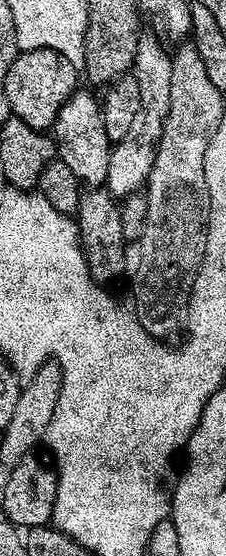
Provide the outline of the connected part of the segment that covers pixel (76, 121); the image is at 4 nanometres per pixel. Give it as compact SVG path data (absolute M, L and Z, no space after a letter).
M75 90L70 97L60 106L60 114L54 119L52 135L56 145L57 159L63 160L65 165L76 174L76 178L87 189L101 188L108 178L108 162L112 151L112 141L108 138L108 130L104 130L104 114L99 97L94 97L90 92Z

